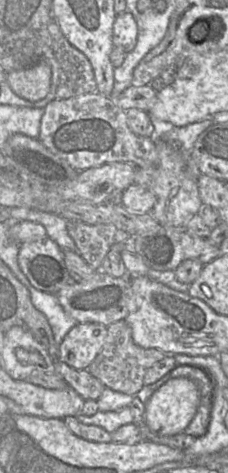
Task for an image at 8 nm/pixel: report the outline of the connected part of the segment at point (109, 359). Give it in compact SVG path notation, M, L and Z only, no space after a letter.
M120 320L107 326L107 334L103 347L87 370L105 388L136 396L144 386L143 379L148 369L161 361L165 357L165 354L156 348L142 348L136 345L132 339L131 327L125 320Z

